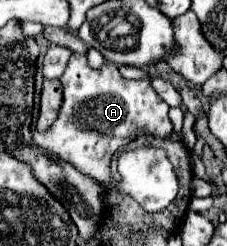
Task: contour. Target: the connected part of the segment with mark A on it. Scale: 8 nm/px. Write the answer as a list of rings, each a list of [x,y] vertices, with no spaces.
[[[73,53],[61,77],[61,85],[65,99],[57,123],[53,123],[47,133],[33,131],[33,139],[39,147],[73,163],[103,187],[115,187],[119,191],[117,183],[111,181],[109,161],[121,147],[129,145],[139,131],[159,139],[173,133],[173,123],[167,115],[169,105],[151,87],[149,77],[137,81],[123,79],[115,63],[107,63],[103,69],[95,71],[87,65],[85,55]]]

